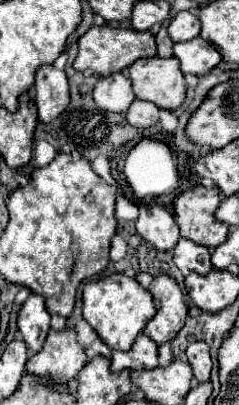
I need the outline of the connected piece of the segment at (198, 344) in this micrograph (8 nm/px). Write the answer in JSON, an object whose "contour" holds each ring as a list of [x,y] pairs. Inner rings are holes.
{"contour":[[[195,341],[187,347],[187,359],[193,367],[193,375],[197,381],[209,381],[209,373],[211,373],[211,355],[209,355],[209,347],[203,341]]]}

